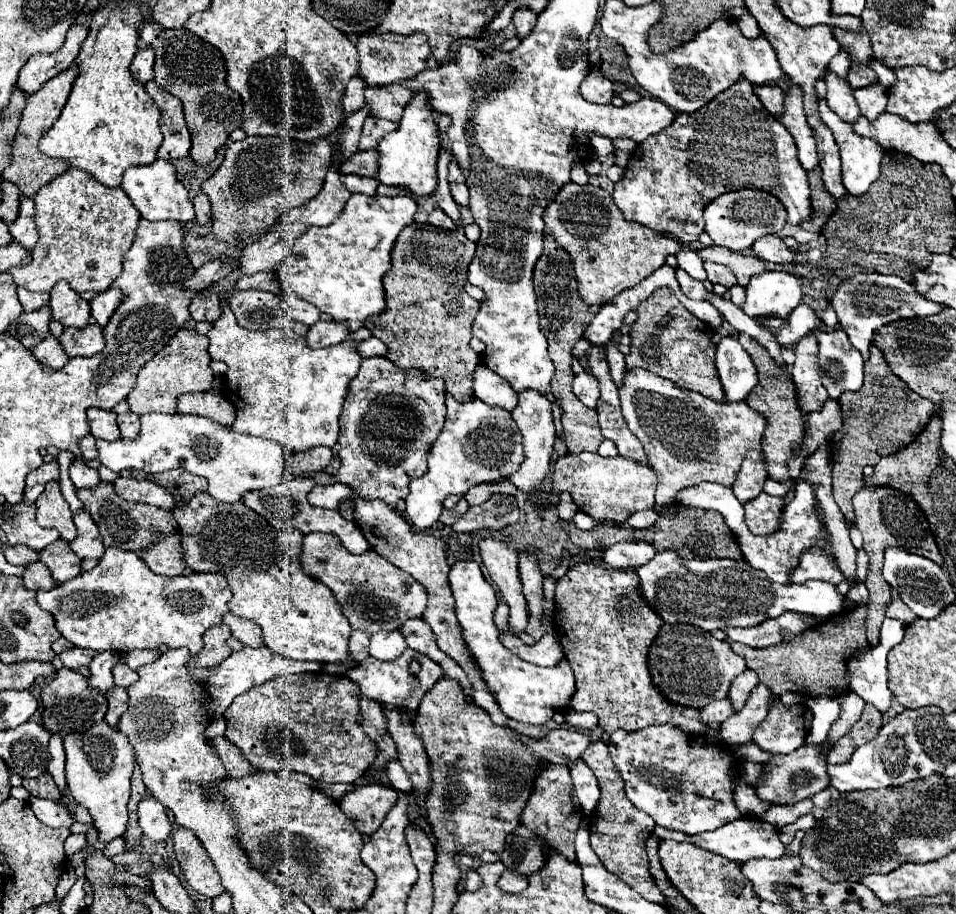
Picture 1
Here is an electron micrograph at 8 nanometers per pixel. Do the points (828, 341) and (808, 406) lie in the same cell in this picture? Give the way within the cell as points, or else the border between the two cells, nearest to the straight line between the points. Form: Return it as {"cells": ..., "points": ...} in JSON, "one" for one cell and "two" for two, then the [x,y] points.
{"cells":"two","points":[[816,332],[819,341],[818,357],[819,364],[822,370],[822,383],[823,386],[827,389],[828,397]]}

